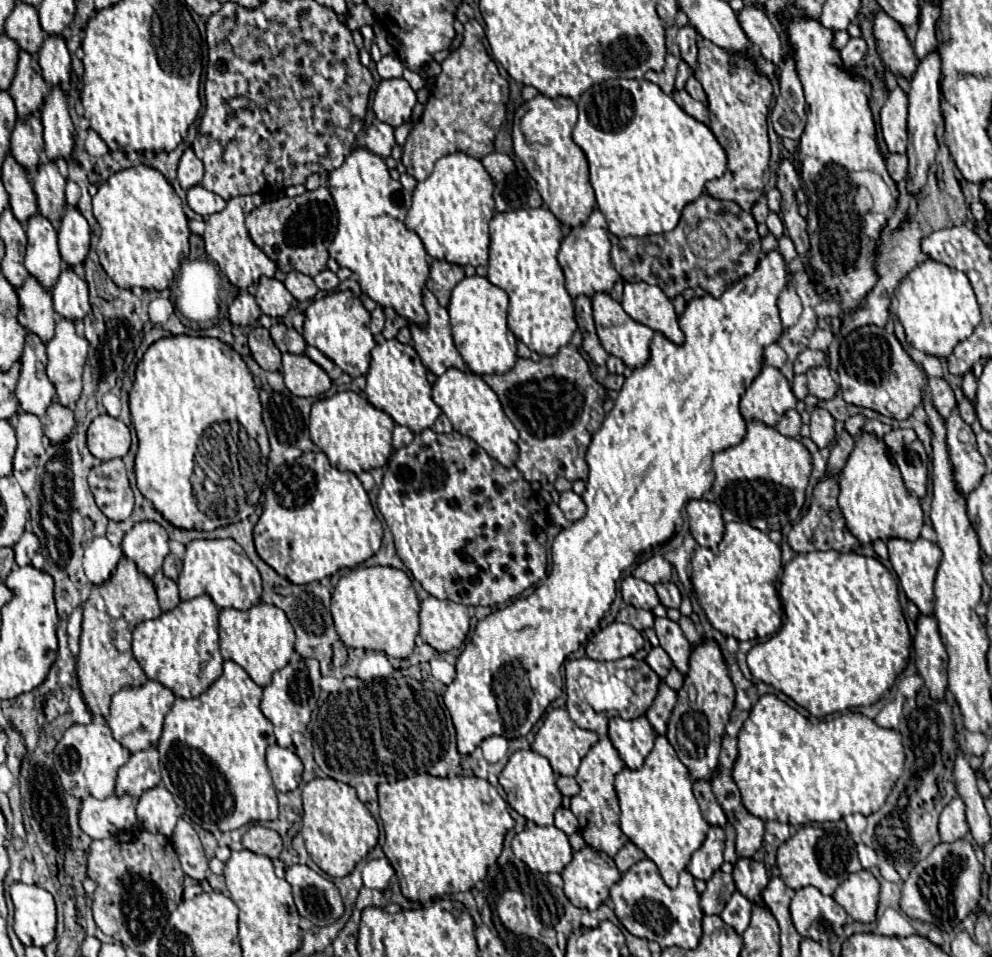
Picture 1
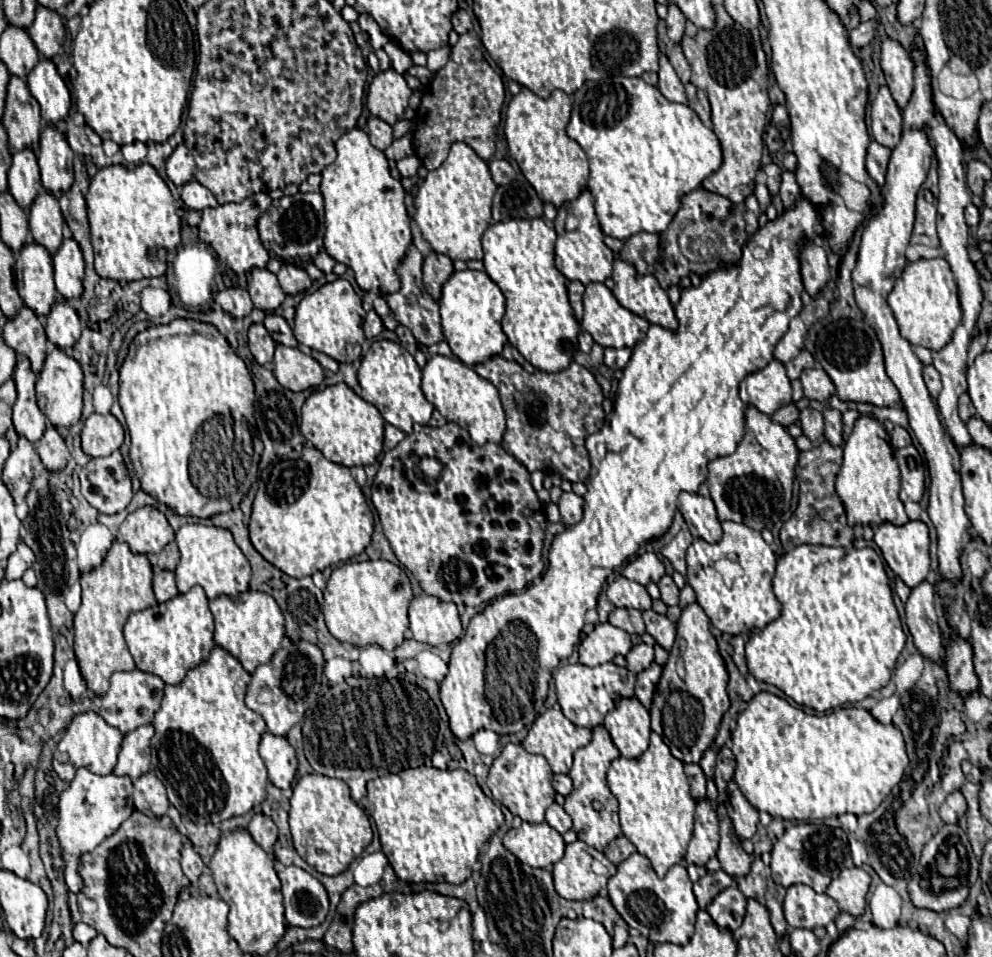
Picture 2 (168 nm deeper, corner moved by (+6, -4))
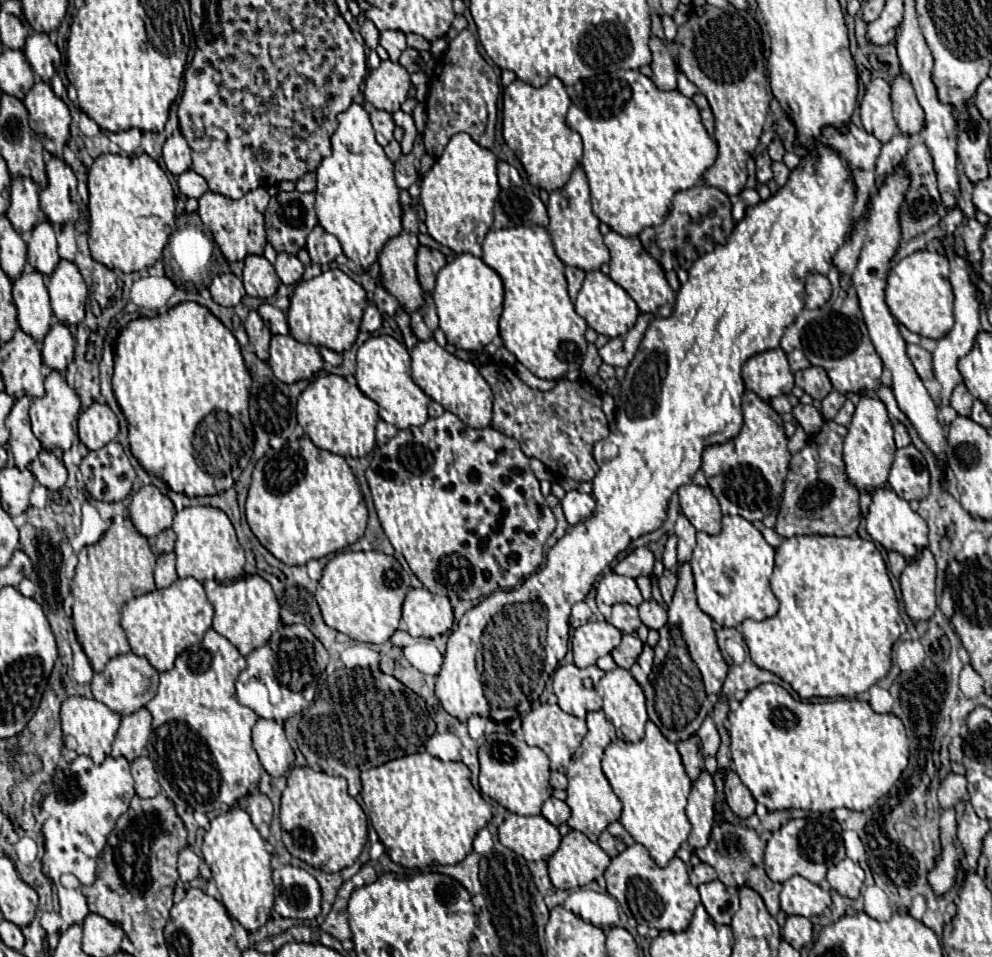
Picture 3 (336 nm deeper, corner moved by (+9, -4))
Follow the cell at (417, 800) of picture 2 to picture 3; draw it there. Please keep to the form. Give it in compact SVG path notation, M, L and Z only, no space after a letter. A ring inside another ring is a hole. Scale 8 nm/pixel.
M415 752L389 760L377 768L371 768L361 774L363 782L363 802L369 810L373 828L379 834L379 840L385 846L385 852L393 862L405 868L423 868L429 864L459 864L471 850L473 838L479 828L483 828L491 816L493 808L483 796L473 788L469 780L471 772L463 762L443 762L429 752Z

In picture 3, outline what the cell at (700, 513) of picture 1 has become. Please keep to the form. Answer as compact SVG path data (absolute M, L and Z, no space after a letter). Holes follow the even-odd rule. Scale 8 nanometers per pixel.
M685 484L677 492L679 492L681 512L699 532L705 534L721 532L721 508L717 498L711 494L709 486Z

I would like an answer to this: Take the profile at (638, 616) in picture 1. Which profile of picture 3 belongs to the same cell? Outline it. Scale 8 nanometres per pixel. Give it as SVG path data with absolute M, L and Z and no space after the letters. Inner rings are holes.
M615 604L611 614L611 624L625 634L633 634L642 624L638 608L631 604Z

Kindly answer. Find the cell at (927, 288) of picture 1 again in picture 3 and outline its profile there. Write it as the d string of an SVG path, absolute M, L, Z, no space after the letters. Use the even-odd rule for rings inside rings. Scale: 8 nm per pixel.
M917 250L905 256L887 276L885 302L891 314L911 332L939 340L953 326L953 288L949 282L949 260L935 250Z

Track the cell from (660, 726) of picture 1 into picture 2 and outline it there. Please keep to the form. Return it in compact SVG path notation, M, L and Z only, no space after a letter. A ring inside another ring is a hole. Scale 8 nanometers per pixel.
M654 662L654 666L650 666L648 670L644 670L642 674L638 674L638 682L636 682L636 698L642 702L642 706L646 710L650 710L652 706L652 698L656 692L656 686L660 682L662 676L662 668Z

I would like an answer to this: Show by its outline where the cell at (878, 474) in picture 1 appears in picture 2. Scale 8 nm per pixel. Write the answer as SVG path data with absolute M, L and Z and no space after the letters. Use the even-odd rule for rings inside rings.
M860 416L844 444L844 462L836 478L836 492L844 504L848 524L878 528L880 524L890 522L894 526L904 526L908 516L902 500L898 498L898 490L900 474L890 448L890 436L876 418Z

